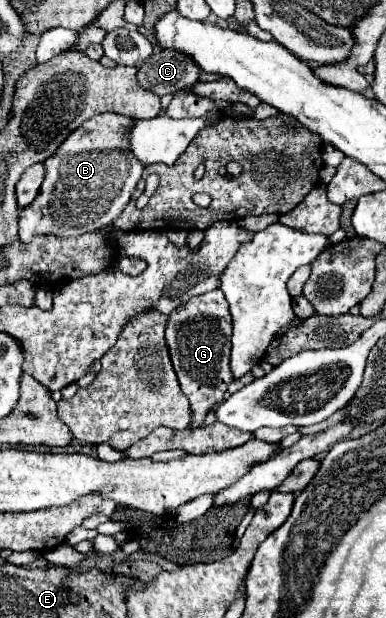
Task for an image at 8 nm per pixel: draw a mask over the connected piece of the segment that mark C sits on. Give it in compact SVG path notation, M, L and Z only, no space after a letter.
M157 50L137 70L137 80L157 96L175 94L199 82L201 68L179 50Z

